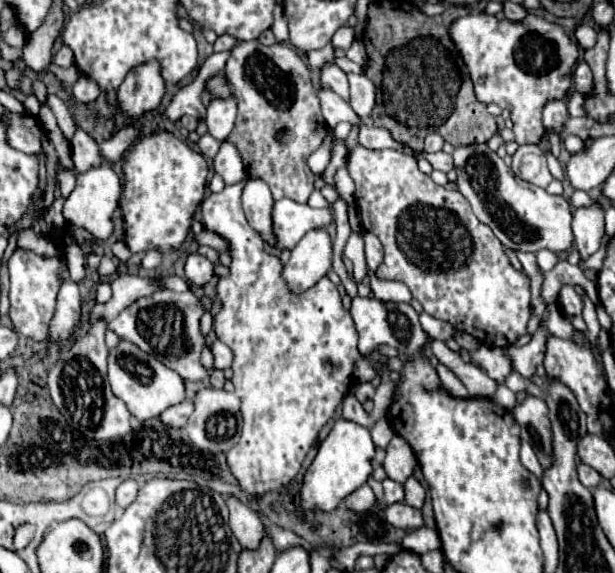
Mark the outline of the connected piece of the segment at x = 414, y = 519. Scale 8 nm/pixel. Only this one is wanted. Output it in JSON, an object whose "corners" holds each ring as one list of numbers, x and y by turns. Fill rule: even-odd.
{"corners":[[397,502,397,504,391,504,385,508,385,516,387,516,387,522,395,528,401,528,405,532,409,530,417,530,421,528,425,522,421,518,421,510,415,510,403,502]]}

